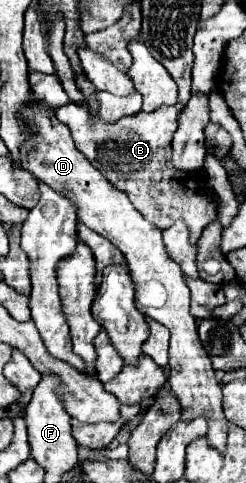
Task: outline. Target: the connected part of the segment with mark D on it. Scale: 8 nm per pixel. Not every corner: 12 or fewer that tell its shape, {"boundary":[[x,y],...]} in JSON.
{"boundary":[[37,99],[25,169],[125,255],[137,309],[171,331],[169,387],[223,451],[221,385],[161,231]]}

